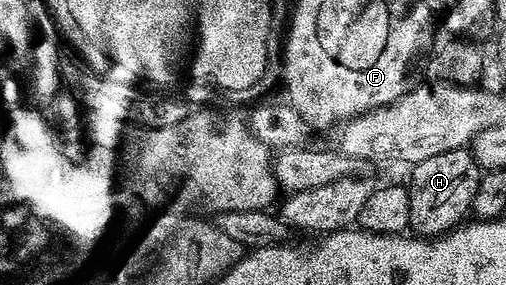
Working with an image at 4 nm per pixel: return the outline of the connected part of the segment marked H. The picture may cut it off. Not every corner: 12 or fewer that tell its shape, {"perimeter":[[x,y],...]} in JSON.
{"perimeter":[[466,148],[409,169],[409,231],[442,238],[484,175]]}

